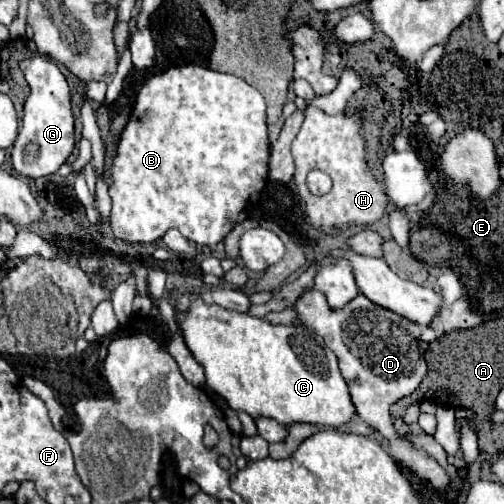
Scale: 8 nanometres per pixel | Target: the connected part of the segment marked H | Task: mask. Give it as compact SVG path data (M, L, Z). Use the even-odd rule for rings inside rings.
M309 105L305 111L305 121L293 141L293 159L295 159L293 179L297 183L301 199L305 201L307 207L305 211L309 219L313 221L315 227L323 229L325 233L341 233L341 229L349 225L371 225L387 213L385 187L367 169L365 141L359 129L361 129L359 115L347 117L339 113L331 117ZM311 169L319 169L333 179L333 189L327 195L315 197L307 191L305 177Z

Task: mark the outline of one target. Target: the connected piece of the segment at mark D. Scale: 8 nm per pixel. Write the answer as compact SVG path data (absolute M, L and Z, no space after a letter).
M305 293L295 301L295 309L301 315L301 323L315 331L319 337L323 337L325 345L337 355L339 369L349 385L351 401L357 415L389 439L391 457L409 467L433 489L443 491L449 485L447 471L435 459L427 457L423 451L413 449L407 441L403 441L401 435L395 433L393 421L389 417L389 407L397 399L411 395L419 387L421 379L427 375L427 363L423 357L427 343L423 343L419 337L421 325L371 303L361 293L341 311L333 311L327 305L323 293Z

